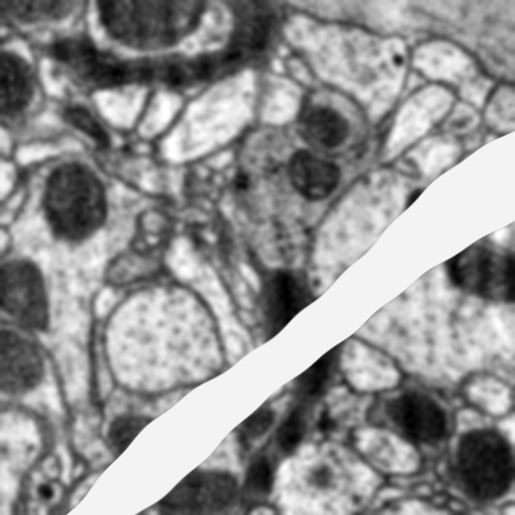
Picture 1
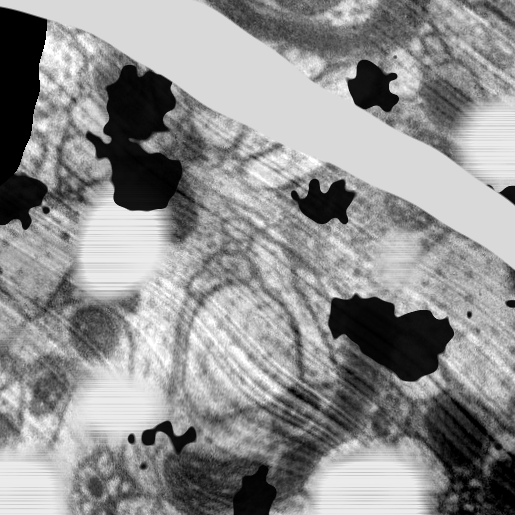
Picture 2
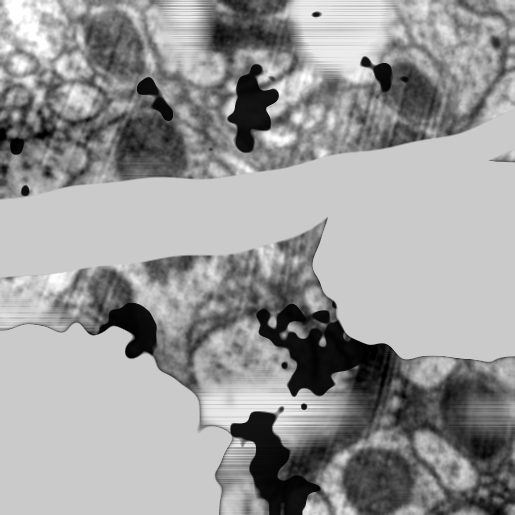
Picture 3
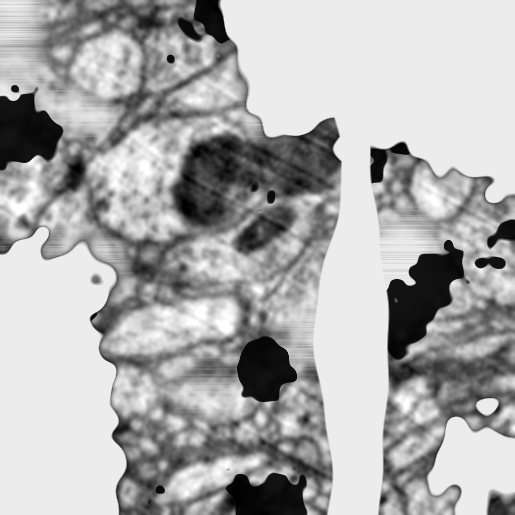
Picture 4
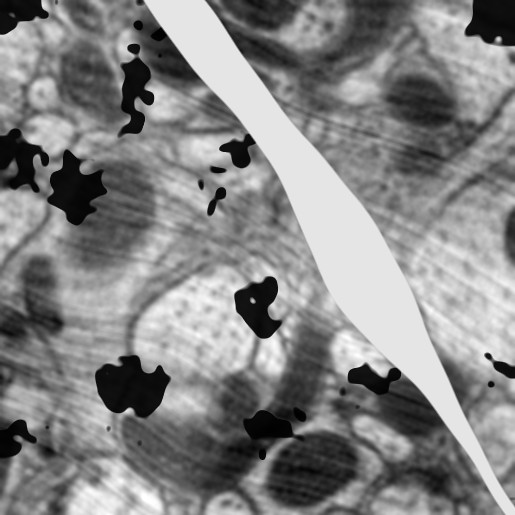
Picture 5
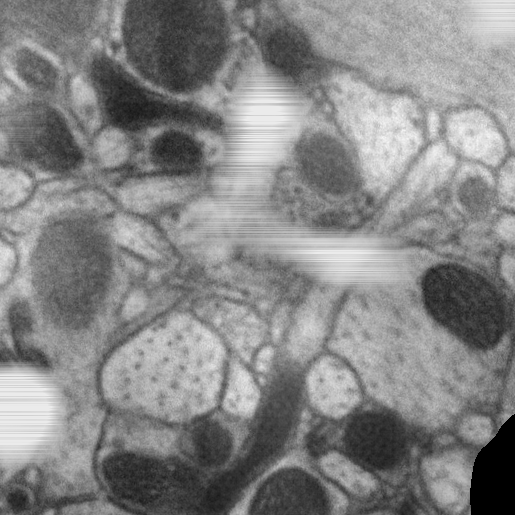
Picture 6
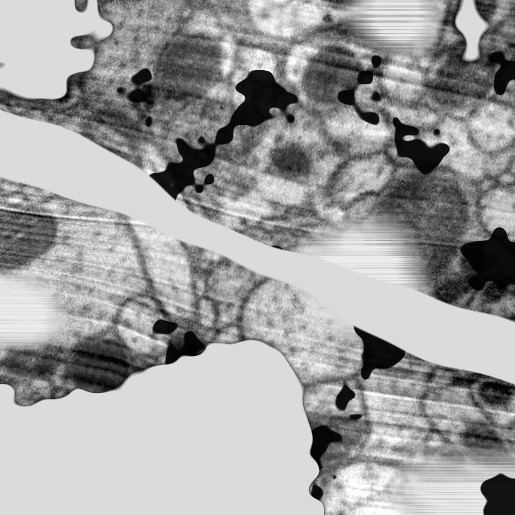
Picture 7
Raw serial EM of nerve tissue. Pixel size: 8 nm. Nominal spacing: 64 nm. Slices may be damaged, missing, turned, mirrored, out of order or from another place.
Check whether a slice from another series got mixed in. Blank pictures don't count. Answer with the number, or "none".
4

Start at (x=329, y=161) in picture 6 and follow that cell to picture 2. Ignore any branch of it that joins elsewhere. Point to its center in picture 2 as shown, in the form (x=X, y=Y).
(x=454, y=97)

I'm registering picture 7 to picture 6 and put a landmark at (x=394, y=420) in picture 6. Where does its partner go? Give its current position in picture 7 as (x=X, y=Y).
(x=80, y=346)

